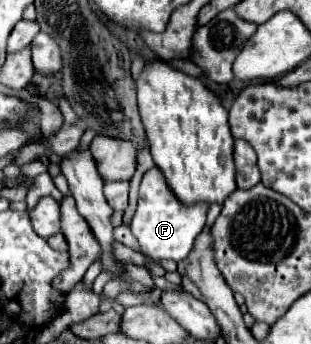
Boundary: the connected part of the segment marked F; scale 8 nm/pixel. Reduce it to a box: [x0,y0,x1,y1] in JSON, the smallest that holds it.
[130,167,208,261]

